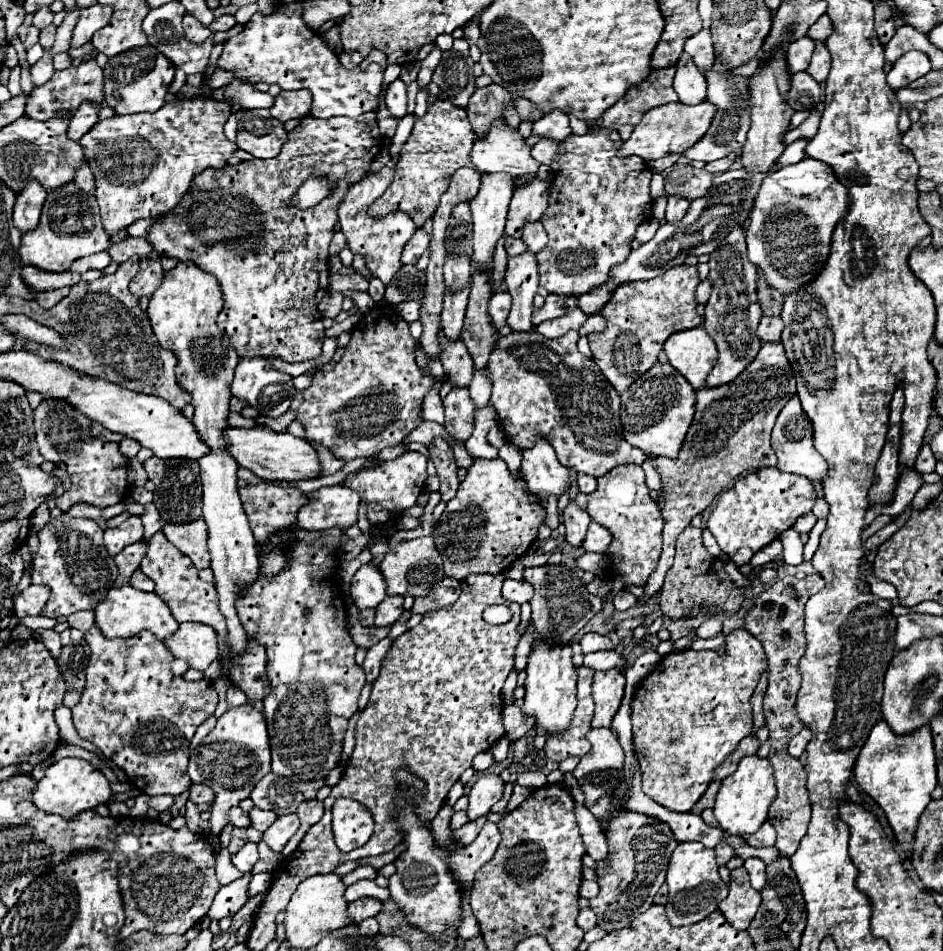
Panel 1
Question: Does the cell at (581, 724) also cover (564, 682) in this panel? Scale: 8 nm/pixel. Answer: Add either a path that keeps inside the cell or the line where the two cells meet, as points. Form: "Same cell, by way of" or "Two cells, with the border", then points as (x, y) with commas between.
Two cells, with the border (549, 737), (552, 736), (552, 734), (562, 733), (571, 724), (573, 713), (575, 712), (577, 706), (577, 668)

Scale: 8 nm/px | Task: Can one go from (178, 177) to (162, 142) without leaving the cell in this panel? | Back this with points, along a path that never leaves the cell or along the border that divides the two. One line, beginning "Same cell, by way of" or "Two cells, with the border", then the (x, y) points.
Same cell, by way of (169, 159)

